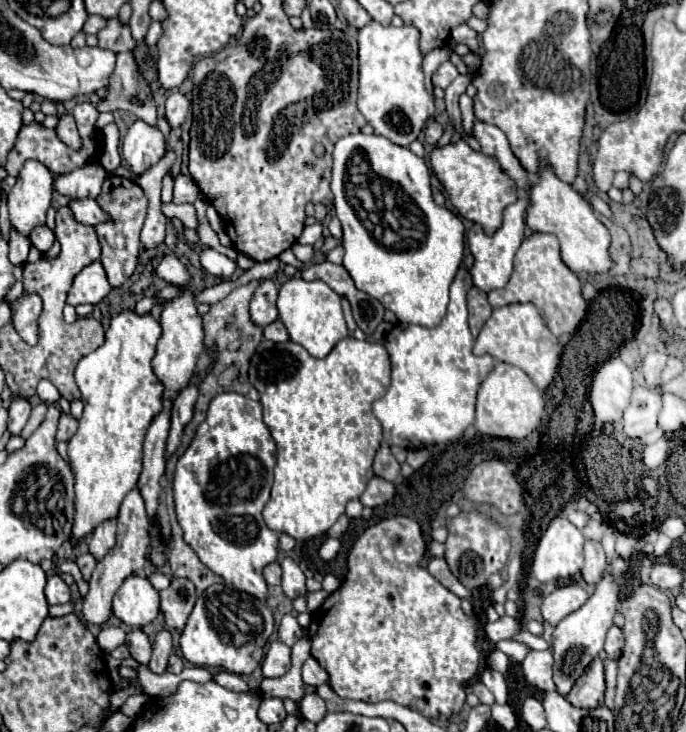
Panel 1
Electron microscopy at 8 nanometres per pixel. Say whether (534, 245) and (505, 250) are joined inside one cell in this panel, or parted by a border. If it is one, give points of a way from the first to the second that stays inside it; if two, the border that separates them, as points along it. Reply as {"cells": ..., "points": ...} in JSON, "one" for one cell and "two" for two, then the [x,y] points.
{"cells":"two","points":[[487,294],[494,289],[501,289],[508,284],[513,275],[513,262],[516,253],[527,235]]}

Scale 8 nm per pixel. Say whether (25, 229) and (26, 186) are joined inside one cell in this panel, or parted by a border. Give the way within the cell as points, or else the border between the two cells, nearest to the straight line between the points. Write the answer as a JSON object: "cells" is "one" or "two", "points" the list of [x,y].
{"cells":"one","points":[[32,208]]}

